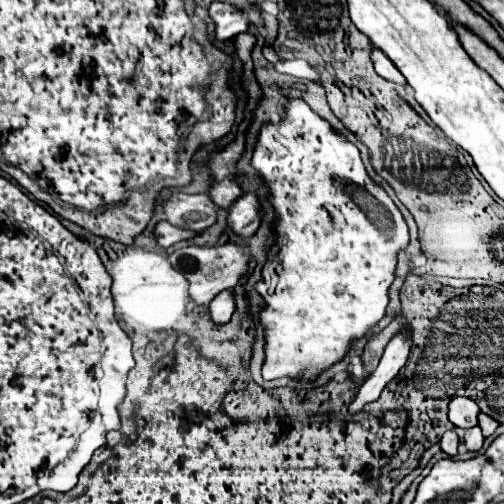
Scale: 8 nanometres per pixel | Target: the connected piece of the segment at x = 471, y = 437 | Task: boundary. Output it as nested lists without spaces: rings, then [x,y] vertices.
[[[472,427],[466,431],[464,435],[464,443],[466,443],[466,449],[472,451],[472,453],[478,453],[482,449],[482,443],[484,443],[484,437],[482,437],[482,431],[480,427]]]

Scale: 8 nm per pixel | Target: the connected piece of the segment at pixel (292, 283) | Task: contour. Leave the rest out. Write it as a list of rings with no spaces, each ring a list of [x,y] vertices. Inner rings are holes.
[[[288,99],[286,113],[284,113],[284,119],[280,125],[268,123],[262,127],[254,155],[252,155],[252,165],[262,173],[264,181],[270,187],[270,193],[272,193],[270,201],[274,203],[276,211],[280,213],[280,227],[284,233],[284,241],[280,241],[280,253],[278,253],[278,261],[280,261],[278,275],[280,277],[276,279],[276,285],[270,285],[270,279],[264,279],[264,283],[256,285],[256,289],[260,291],[260,295],[266,301],[266,307],[260,313],[260,323],[264,325],[264,333],[266,333],[266,361],[262,367],[262,375],[264,375],[264,379],[278,379],[278,377],[314,379],[318,373],[322,373],[324,369],[328,369],[330,365],[334,365],[336,361],[340,361],[346,355],[352,339],[362,337],[372,325],[376,325],[386,315],[388,287],[394,281],[394,269],[396,269],[396,251],[408,245],[408,227],[404,223],[402,213],[396,209],[396,205],[386,195],[386,191],[368,177],[368,173],[360,161],[360,153],[358,153],[356,145],[348,143],[340,133],[336,133],[330,127],[330,123],[320,119],[302,99]]]

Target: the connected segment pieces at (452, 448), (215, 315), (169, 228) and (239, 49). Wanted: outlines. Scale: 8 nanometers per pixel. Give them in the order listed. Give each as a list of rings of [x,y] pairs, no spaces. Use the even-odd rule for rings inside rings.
[[[446,431],[444,433],[444,437],[440,439],[440,449],[448,457],[456,457],[456,453],[458,453],[458,435],[456,435],[456,431]]]
[[[228,289],[228,291],[222,291],[220,295],[216,295],[210,303],[210,317],[216,325],[222,325],[222,323],[228,323],[232,313],[236,311],[236,299],[234,299],[234,291]]]
[[[162,221],[162,223],[158,223],[158,227],[156,227],[158,243],[160,243],[160,247],[164,247],[164,249],[168,249],[168,247],[172,247],[172,245],[176,245],[176,243],[194,239],[196,235],[200,235],[200,233],[198,233],[198,231],[192,231],[192,229],[182,229],[182,227],[170,225],[168,221]]]
[[[252,33],[236,35],[236,53],[246,67],[252,67],[252,57],[250,55],[252,55],[254,45],[256,45],[256,37]]]

